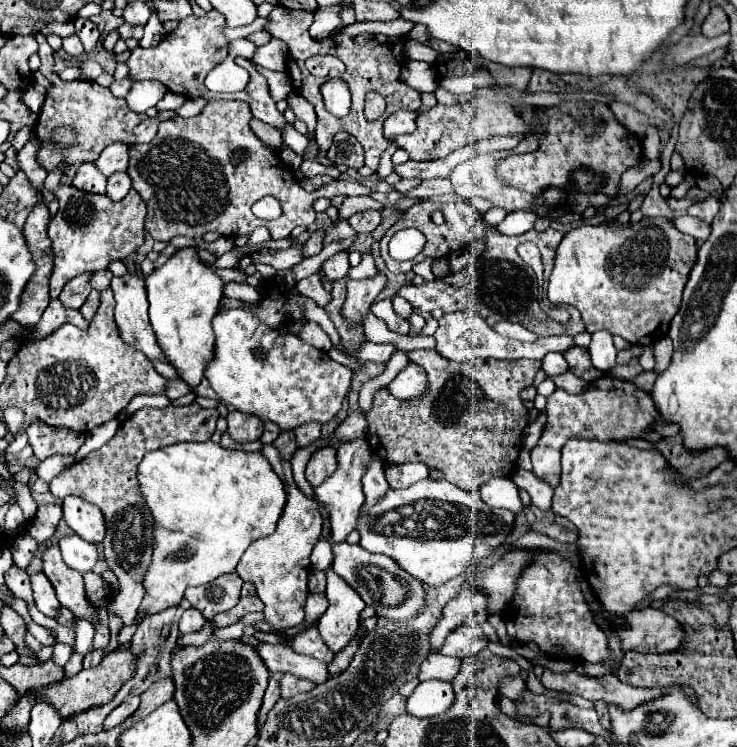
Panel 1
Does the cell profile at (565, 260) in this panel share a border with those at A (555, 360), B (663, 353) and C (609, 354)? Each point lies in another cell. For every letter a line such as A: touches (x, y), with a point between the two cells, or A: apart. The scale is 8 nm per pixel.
A: apart
B: touches (660, 339)
C: touches (603, 330)

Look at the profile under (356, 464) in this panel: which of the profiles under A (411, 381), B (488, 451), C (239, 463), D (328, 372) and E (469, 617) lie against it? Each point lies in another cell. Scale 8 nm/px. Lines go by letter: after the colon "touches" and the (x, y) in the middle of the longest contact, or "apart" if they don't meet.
A: apart
B: touches (370, 444)
C: apart
D: apart
E: apart

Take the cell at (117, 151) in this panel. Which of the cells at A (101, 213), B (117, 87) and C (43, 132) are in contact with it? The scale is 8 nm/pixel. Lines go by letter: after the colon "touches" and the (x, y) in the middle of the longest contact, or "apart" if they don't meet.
A: apart
B: apart
C: touches (112, 143)

